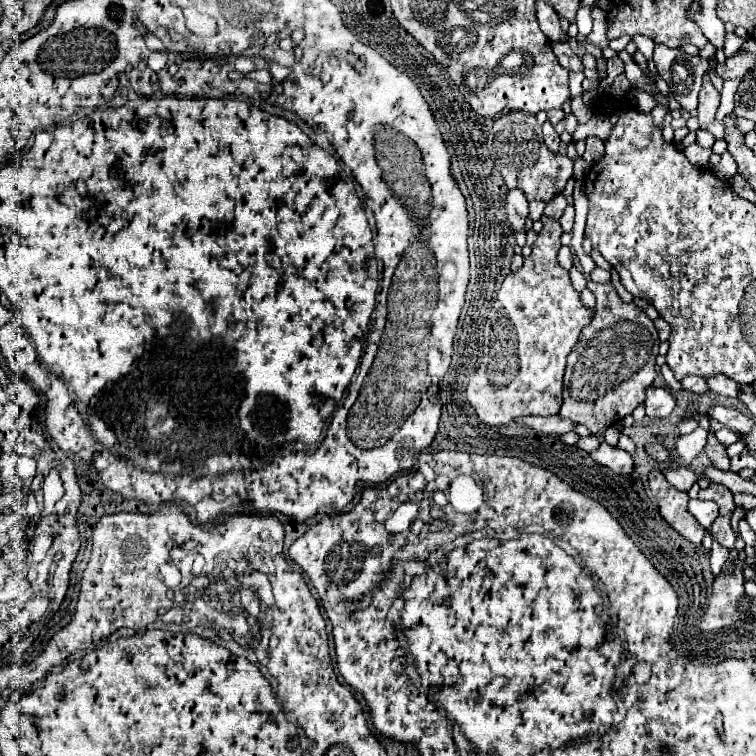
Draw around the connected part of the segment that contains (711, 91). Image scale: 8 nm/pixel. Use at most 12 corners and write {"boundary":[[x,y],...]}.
{"boundary":[[704,74],[698,120],[700,128],[710,130],[718,140],[724,124],[716,122],[720,92]]}

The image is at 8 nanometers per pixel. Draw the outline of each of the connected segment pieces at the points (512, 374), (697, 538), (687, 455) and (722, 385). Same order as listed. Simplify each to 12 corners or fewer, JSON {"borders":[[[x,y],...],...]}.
{"borders":[[[542,216],[492,308],[504,368],[466,390],[488,426],[558,414],[566,356],[592,320]],[[650,472],[660,516],[688,542],[702,544],[704,528],[688,514],[688,492],[662,472]],[[696,428],[676,440],[674,456],[690,464],[708,442],[708,432]],[[724,374],[708,378],[712,392],[738,398],[740,386]]]}

